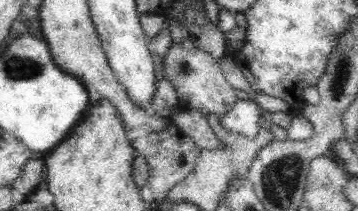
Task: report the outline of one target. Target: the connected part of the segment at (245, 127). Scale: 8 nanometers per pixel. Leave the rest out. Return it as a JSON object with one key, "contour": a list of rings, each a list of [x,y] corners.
{"contour":[[[237,99],[234,106],[231,106],[231,109],[222,116],[220,124],[226,131],[244,135],[251,139],[257,135],[263,123],[256,103],[249,99]]]}

